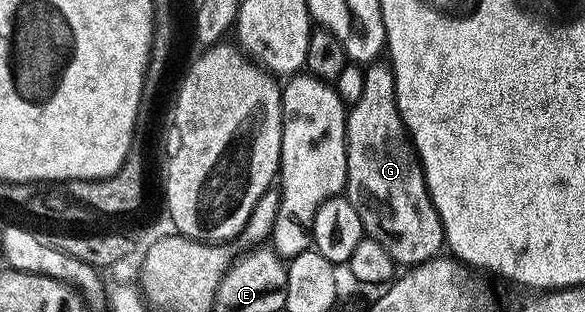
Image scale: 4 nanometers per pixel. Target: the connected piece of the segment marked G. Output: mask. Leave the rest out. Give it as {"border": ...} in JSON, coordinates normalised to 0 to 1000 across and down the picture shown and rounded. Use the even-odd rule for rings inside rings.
{"border":[[[644,192],[622,212],[619,311],[593,356],[588,407],[595,516],[591,631],[619,705],[624,753],[646,769],[691,859],[747,824],[762,788],[756,705],[738,651],[718,503],[680,359],[677,260],[662,196]]]}

